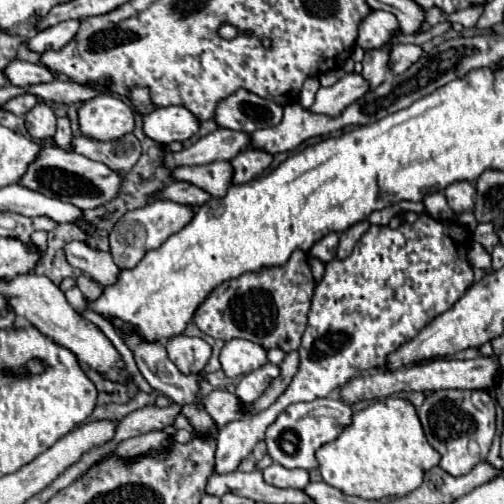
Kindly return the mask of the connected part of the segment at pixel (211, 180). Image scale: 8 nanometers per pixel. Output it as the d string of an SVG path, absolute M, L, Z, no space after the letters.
M211 162L211 164L199 164L199 166L183 166L173 172L175 180L191 182L211 196L225 196L227 188L233 182L233 168L231 162Z

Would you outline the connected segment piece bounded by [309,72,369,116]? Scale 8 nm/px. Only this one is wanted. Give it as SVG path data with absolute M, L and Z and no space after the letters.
M347 72L333 86L321 88L317 92L315 104L309 110L317 114L339 116L349 104L353 104L357 98L365 96L367 92L369 92L367 80L363 80L359 72Z

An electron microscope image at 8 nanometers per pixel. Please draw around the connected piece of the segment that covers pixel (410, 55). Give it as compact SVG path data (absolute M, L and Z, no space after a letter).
M395 44L389 58L389 68L397 74L403 74L411 64L415 64L423 54L419 44Z

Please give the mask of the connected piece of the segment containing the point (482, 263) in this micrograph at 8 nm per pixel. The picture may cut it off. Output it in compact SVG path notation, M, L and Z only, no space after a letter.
M473 242L469 248L469 262L473 268L489 270L491 268L491 254L479 242Z

